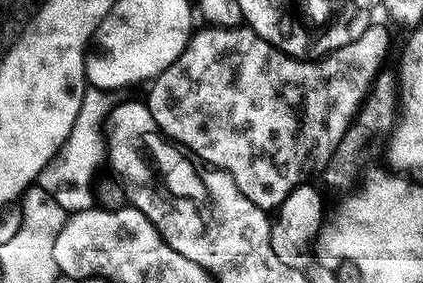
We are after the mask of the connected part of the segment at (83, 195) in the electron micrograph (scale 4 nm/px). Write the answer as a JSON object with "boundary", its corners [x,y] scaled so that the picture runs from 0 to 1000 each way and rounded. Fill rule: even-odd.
{"boundary":[[[208,307],[196,332],[191,385],[182,403],[182,424],[165,459],[156,509],[130,544],[125,565],[92,611],[87,650],[106,678],[116,678],[144,735],[158,753],[213,742],[222,731],[220,686],[215,678],[215,636],[225,601],[251,562],[251,438],[260,420],[262,389],[272,371],[265,332],[246,307]]]}

